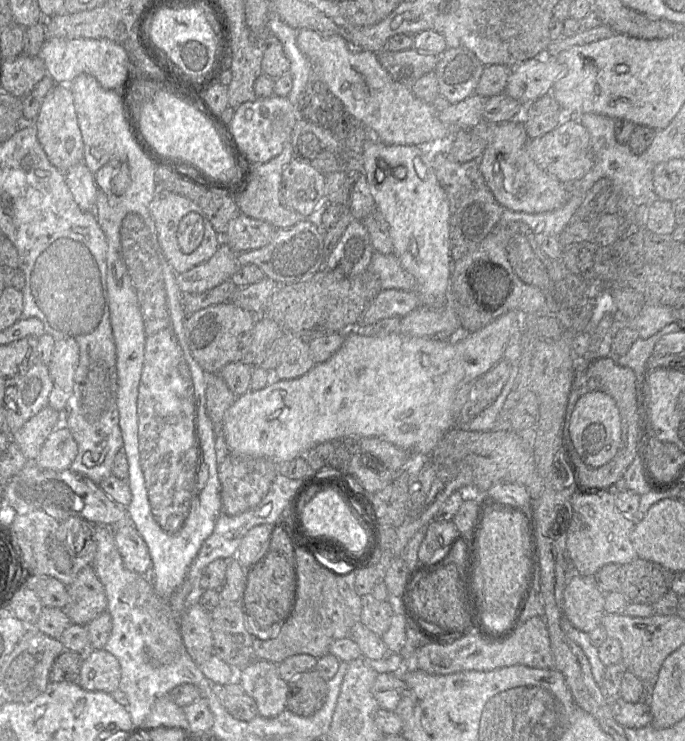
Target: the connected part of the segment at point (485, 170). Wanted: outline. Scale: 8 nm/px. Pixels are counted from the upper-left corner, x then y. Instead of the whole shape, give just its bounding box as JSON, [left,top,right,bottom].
[479,120,569,214]

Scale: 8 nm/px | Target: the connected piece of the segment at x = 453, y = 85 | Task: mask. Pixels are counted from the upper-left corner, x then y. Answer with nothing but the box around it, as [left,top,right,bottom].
[434,48,484,104]

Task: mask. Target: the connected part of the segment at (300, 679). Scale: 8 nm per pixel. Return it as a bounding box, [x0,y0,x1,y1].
[287,671,328,717]

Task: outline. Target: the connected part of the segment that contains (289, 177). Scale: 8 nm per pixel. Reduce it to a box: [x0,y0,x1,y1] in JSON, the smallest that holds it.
[281,159,326,218]

